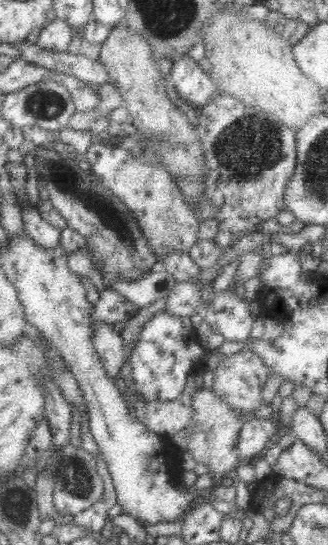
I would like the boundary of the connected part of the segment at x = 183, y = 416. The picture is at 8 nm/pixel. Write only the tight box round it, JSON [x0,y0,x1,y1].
[138,399,194,434]

